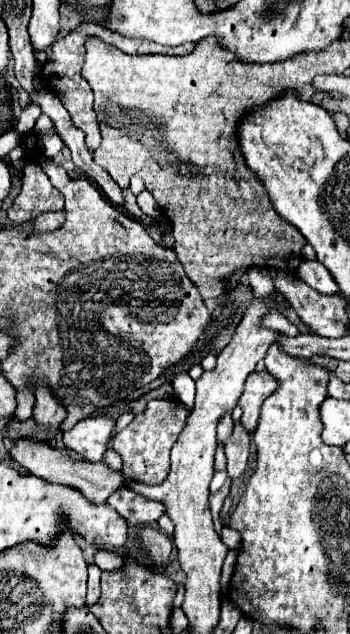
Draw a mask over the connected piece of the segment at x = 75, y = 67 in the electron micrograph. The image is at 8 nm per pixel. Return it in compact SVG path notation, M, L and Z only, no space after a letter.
M82 24L76 30L72 30L68 36L64 36L62 40L56 40L52 44L52 56L48 58L48 62L40 70L40 78L42 78L44 86L62 100L64 108L70 114L72 124L76 124L76 128L80 128L86 134L88 148L98 148L100 146L100 128L98 128L96 112L92 108L94 96L92 96L90 85L81 74L82 64L84 64L84 44L92 36L106 42L106 44L112 44L112 46L120 48L122 52L128 52L128 54L176 54L174 52L176 48L166 48L166 46L160 46L160 44L144 40L144 38L124 38L116 32L108 32L106 28L102 28L98 24Z

